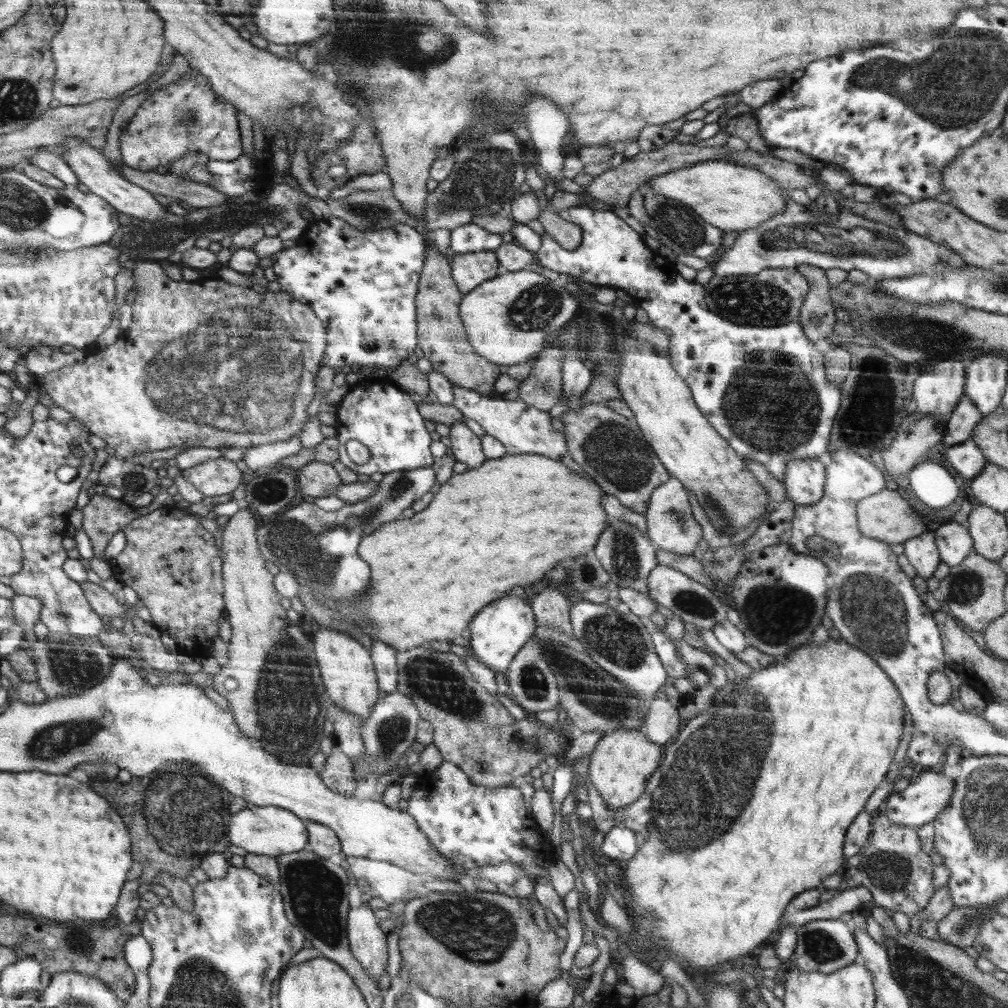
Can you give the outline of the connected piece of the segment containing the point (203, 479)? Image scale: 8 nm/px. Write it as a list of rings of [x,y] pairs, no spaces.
[[[224,457],[187,468],[182,474],[205,496],[232,493],[242,480],[236,462]]]

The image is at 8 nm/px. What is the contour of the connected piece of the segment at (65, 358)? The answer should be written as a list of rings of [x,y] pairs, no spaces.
[[[36,345],[31,347],[24,357],[28,370],[33,376],[40,379],[45,375],[49,375],[49,372],[80,362],[87,353],[88,350],[83,349],[75,349],[71,353],[64,353],[60,348]]]

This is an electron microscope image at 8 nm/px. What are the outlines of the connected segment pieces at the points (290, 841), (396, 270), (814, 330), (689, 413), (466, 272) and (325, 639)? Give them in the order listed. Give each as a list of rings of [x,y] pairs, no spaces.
[[[247,806],[230,819],[229,837],[233,844],[244,848],[248,853],[278,857],[300,849],[308,842],[308,833],[303,819],[279,806]]]
[[[338,217],[330,218],[325,220],[325,222],[324,220],[318,220],[312,227],[322,228],[322,240],[320,238],[318,240],[309,240],[308,250],[306,250],[306,246],[296,245],[291,248],[284,248],[280,252],[276,252],[268,257],[274,259],[271,267],[276,275],[275,280],[280,284],[281,291],[290,293],[298,301],[302,301],[302,304],[309,305],[328,329],[328,346],[325,348],[322,366],[337,369],[338,367],[358,364],[364,371],[370,368],[376,369],[379,366],[385,366],[386,368],[398,367],[404,362],[406,350],[410,354],[416,348],[416,312],[414,312],[416,308],[414,308],[414,300],[416,300],[418,281],[426,256],[427,244],[425,244],[424,235],[420,234],[414,226],[406,223],[398,223],[389,229],[364,229],[361,231],[354,228],[354,225]]]
[[[801,264],[796,270],[803,273],[809,282],[809,291],[804,299],[800,316],[797,320],[803,328],[808,340],[831,341],[833,328],[837,322],[835,307],[826,278],[826,269],[813,264]]]
[[[626,338],[626,341],[627,342],[623,342],[622,344],[627,343],[627,351],[620,349],[620,351],[624,351],[624,353],[621,354],[621,371],[618,373],[616,387],[618,387],[618,390],[622,395],[621,400],[626,402],[630,411],[634,413],[634,419],[638,422],[638,427],[642,429],[642,432],[645,435],[645,440],[648,440],[650,445],[653,446],[654,452],[657,453],[657,457],[660,458],[662,464],[670,471],[670,474],[674,478],[681,480],[682,484],[686,485],[686,488],[692,490],[692,493],[696,496],[696,500],[698,500],[698,504],[700,504],[704,509],[709,522],[720,533],[720,535],[733,536],[736,535],[736,533],[742,532],[742,530],[746,530],[744,526],[748,526],[750,522],[754,522],[756,518],[760,518],[760,516],[764,514],[764,508],[768,506],[768,494],[766,494],[766,490],[760,486],[760,482],[758,482],[756,477],[752,476],[750,471],[745,467],[746,460],[737,455],[732,446],[729,445],[729,442],[725,440],[725,437],[710,425],[708,418],[706,418],[701,410],[698,409],[693,398],[692,390],[689,389],[688,383],[678,376],[677,371],[673,368],[672,361],[669,359],[669,356],[658,353],[649,342],[637,341],[636,339],[630,338]]]
[[[495,251],[470,252],[454,255],[453,277],[462,292],[473,291],[482,283],[493,279],[498,272],[498,259]]]
[[[323,628],[316,630],[312,635],[313,651],[322,670],[322,680],[325,680],[329,699],[337,708],[349,710],[355,714],[360,724],[369,716],[378,700],[378,683],[370,650],[355,637],[343,630]]]

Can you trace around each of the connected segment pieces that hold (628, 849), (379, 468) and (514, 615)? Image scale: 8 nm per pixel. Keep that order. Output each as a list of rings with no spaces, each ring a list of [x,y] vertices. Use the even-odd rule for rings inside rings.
[[[623,824],[612,827],[604,837],[604,841],[597,846],[597,855],[602,860],[627,862],[639,849],[635,832]]]
[[[352,379],[351,389],[344,396],[342,402],[337,405],[337,436],[338,438],[338,453],[339,462],[342,462],[346,468],[353,470],[356,474],[374,474],[381,472],[383,475],[394,471],[413,471],[414,469],[432,466],[434,458],[430,454],[430,442],[432,436],[428,434],[426,426],[424,426],[424,418],[418,414],[416,402],[410,398],[411,394],[406,394],[394,386],[382,386],[382,384],[372,384],[365,382],[364,379]],[[349,440],[358,440],[370,450],[370,460],[365,465],[354,465],[349,458],[345,445]]]
[[[510,592],[510,596],[504,596],[504,600],[489,604],[484,610],[478,612],[469,624],[472,645],[470,652],[473,657],[494,672],[508,671],[517,652],[536,634],[536,619],[531,603]]]

